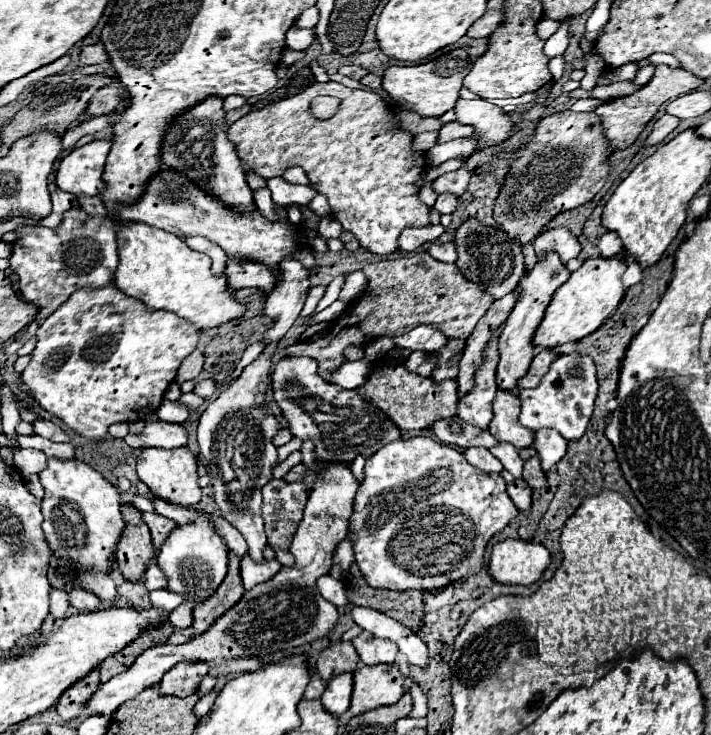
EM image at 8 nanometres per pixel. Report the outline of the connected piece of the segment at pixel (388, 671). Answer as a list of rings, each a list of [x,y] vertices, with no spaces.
[[[394,664],[360,666],[354,670],[354,692],[350,712],[364,714],[378,706],[396,704],[406,692],[402,674]]]

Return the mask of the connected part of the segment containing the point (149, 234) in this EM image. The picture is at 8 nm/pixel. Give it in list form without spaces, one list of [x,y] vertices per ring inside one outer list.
[[[124,222],[118,230],[120,264],[114,284],[130,298],[138,298],[150,310],[168,310],[190,320],[196,328],[208,330],[244,316],[246,306],[234,300],[228,290],[228,276],[214,274],[210,260],[186,246],[176,234],[152,228],[142,222]]]

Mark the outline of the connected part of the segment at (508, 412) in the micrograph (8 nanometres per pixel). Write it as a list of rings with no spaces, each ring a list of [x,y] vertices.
[[[496,392],[492,410],[494,410],[494,418],[488,430],[496,440],[510,442],[516,448],[528,448],[534,444],[534,432],[518,422],[518,414],[520,414],[518,396],[510,392]]]

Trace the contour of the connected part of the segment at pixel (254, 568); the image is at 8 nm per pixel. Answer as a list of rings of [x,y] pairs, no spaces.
[[[250,554],[242,556],[242,562],[240,562],[240,576],[242,576],[242,582],[244,582],[246,590],[250,590],[256,584],[262,584],[262,582],[270,580],[278,570],[280,570],[280,562],[278,560],[254,562],[250,558]]]

